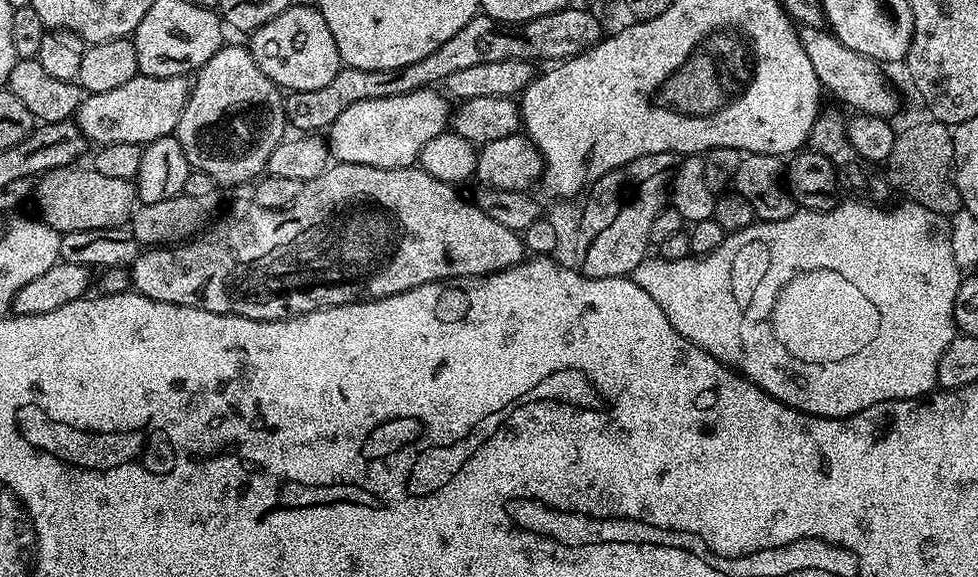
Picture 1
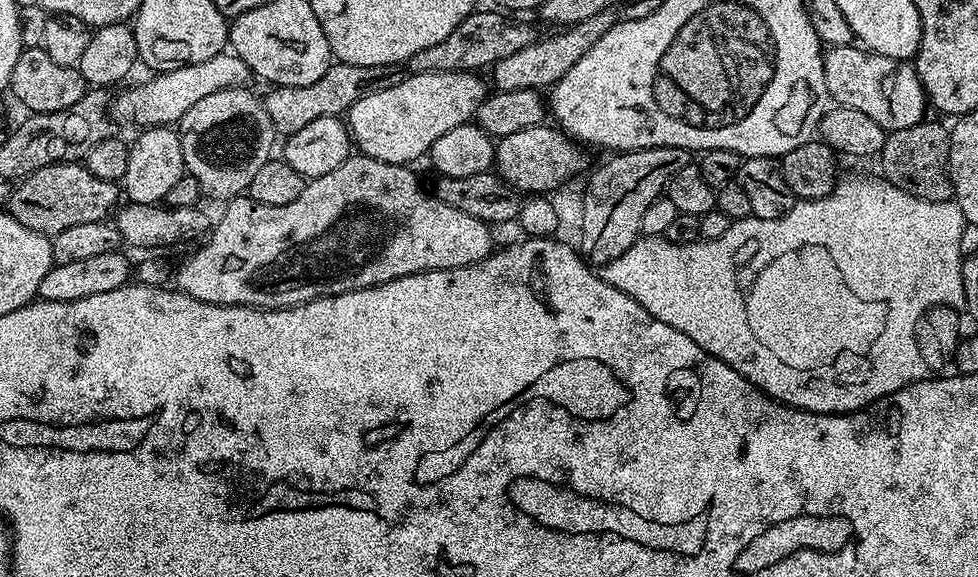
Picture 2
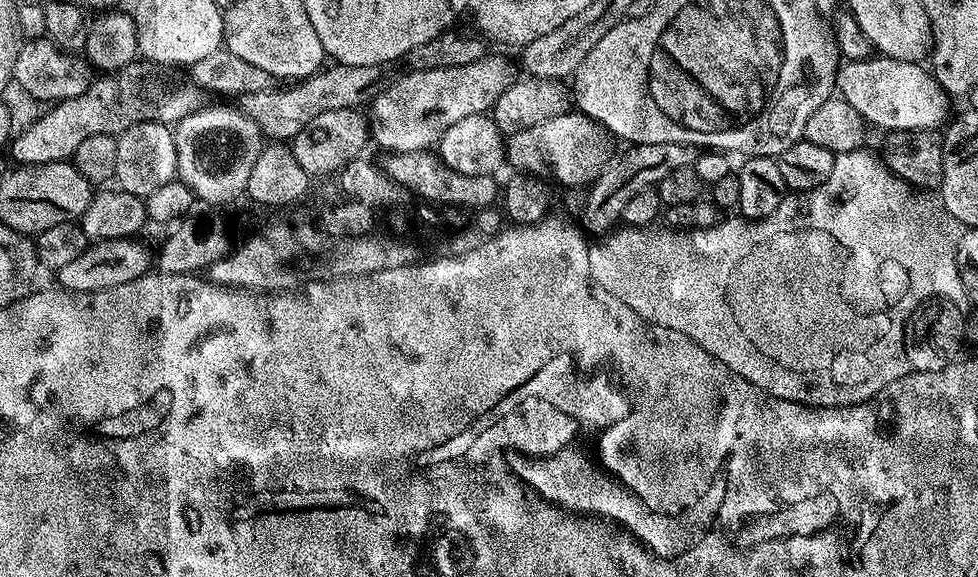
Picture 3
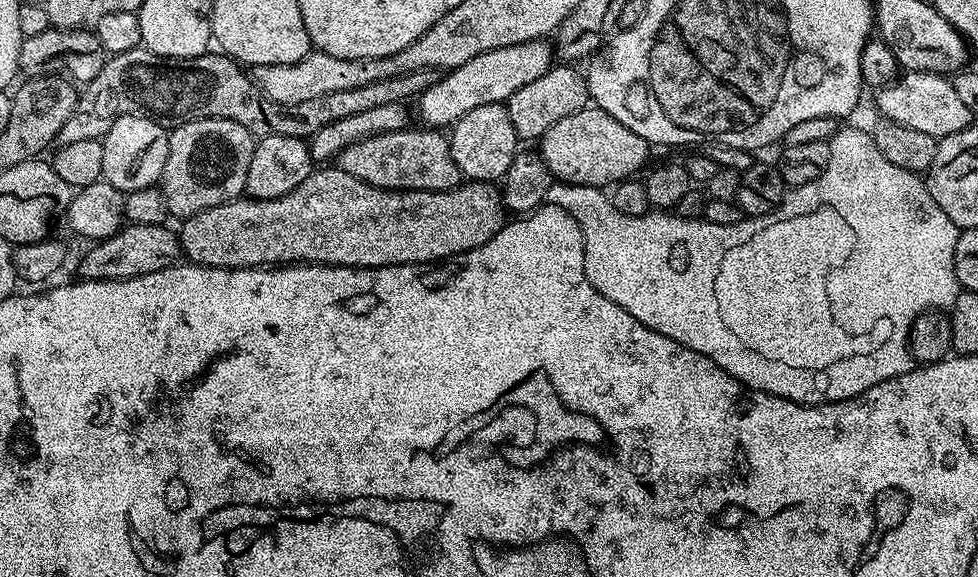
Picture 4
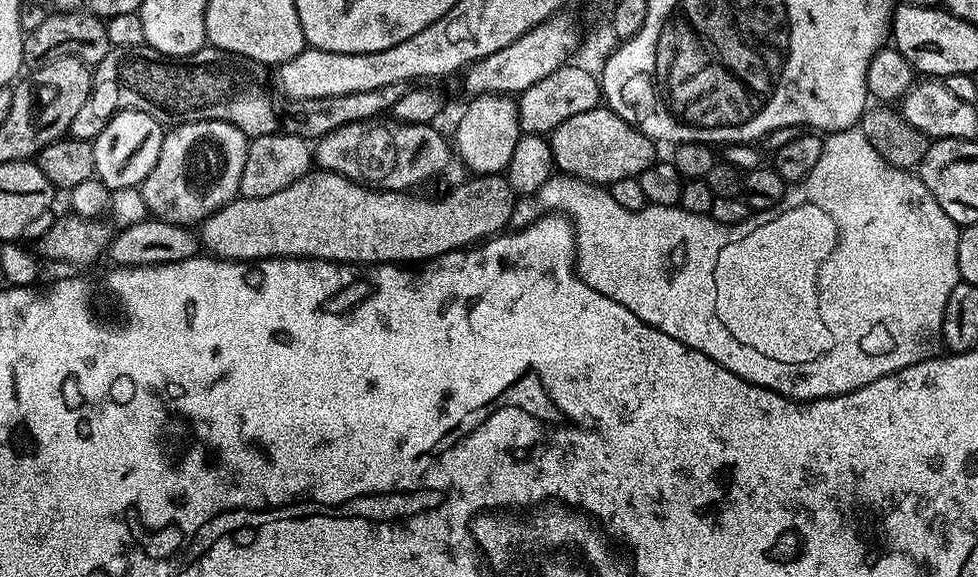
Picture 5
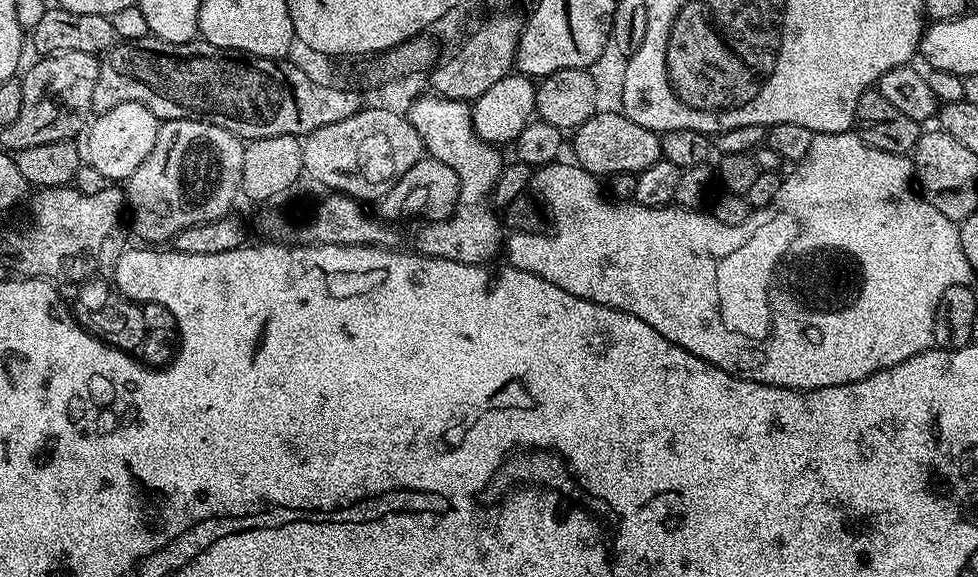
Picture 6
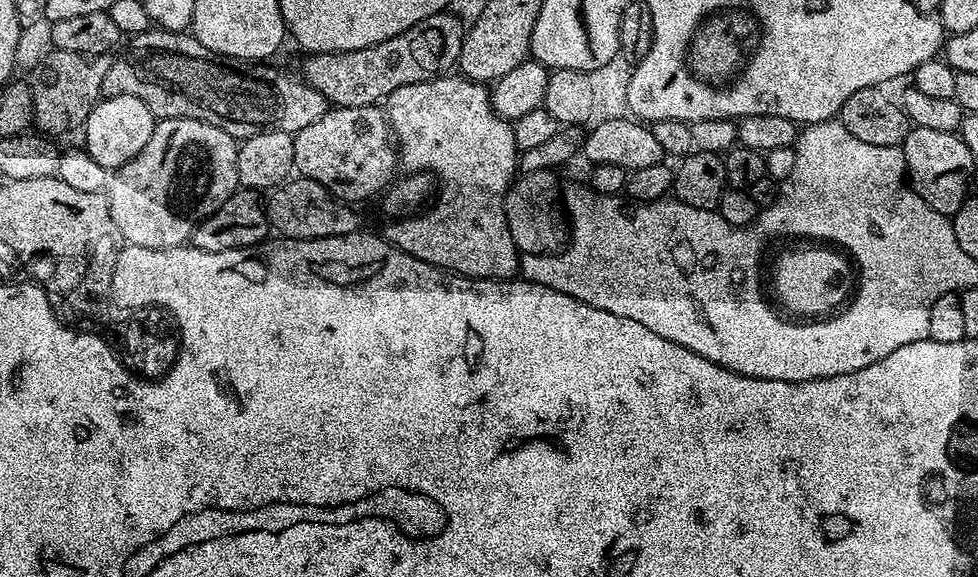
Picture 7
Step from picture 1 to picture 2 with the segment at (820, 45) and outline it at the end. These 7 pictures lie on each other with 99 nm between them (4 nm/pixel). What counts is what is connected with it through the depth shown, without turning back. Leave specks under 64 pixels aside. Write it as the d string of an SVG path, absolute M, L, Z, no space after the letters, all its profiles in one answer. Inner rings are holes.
M860 46L829 47L823 58L826 90L839 107L862 110L862 114L874 118L885 133L906 130L906 126L914 126L925 119L928 98L915 67L909 61L869 54Z

